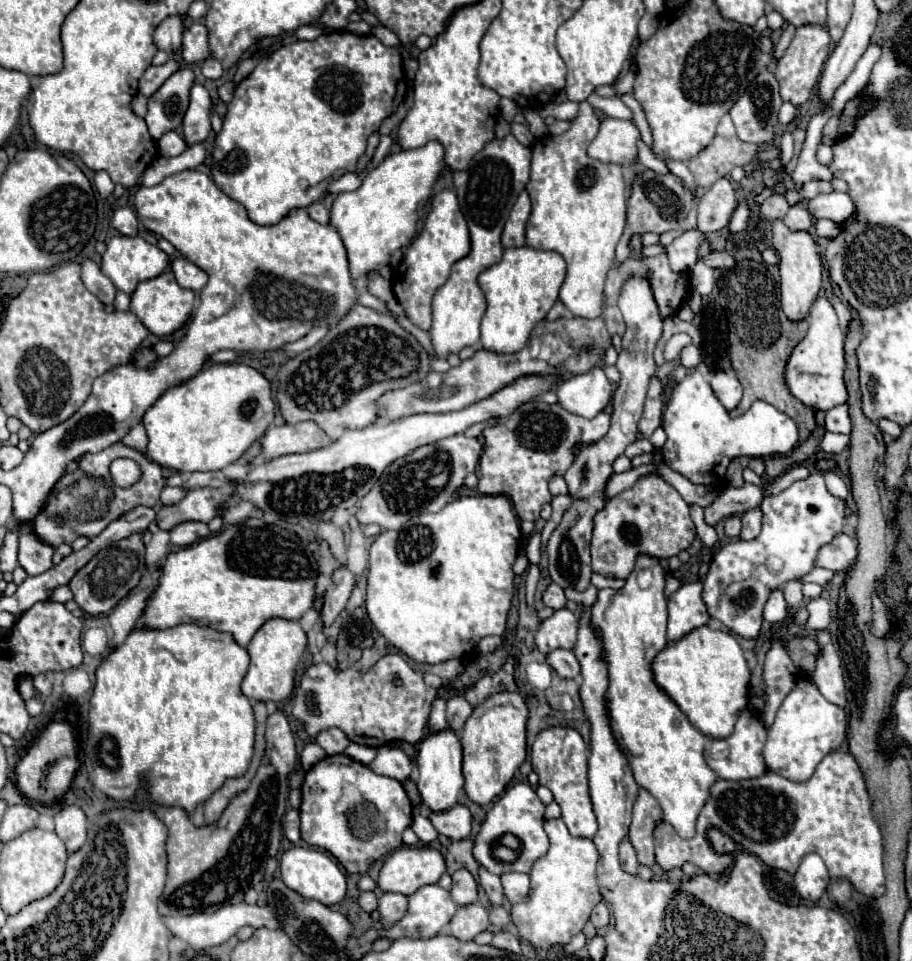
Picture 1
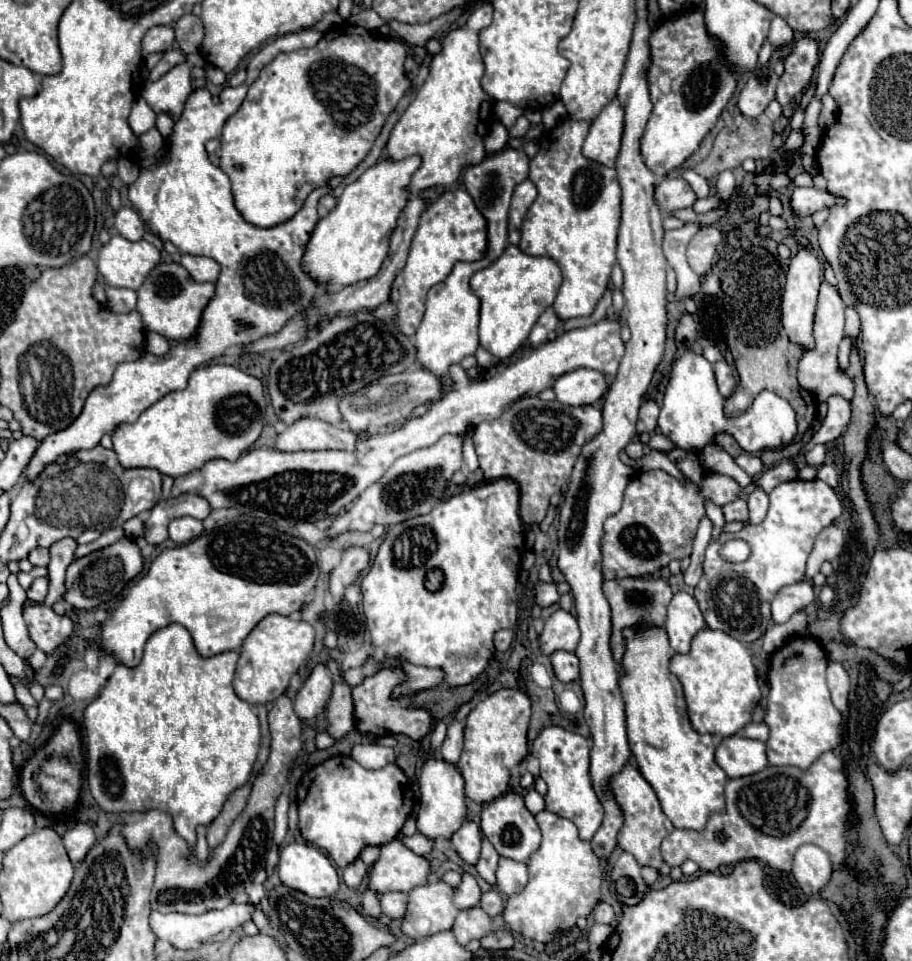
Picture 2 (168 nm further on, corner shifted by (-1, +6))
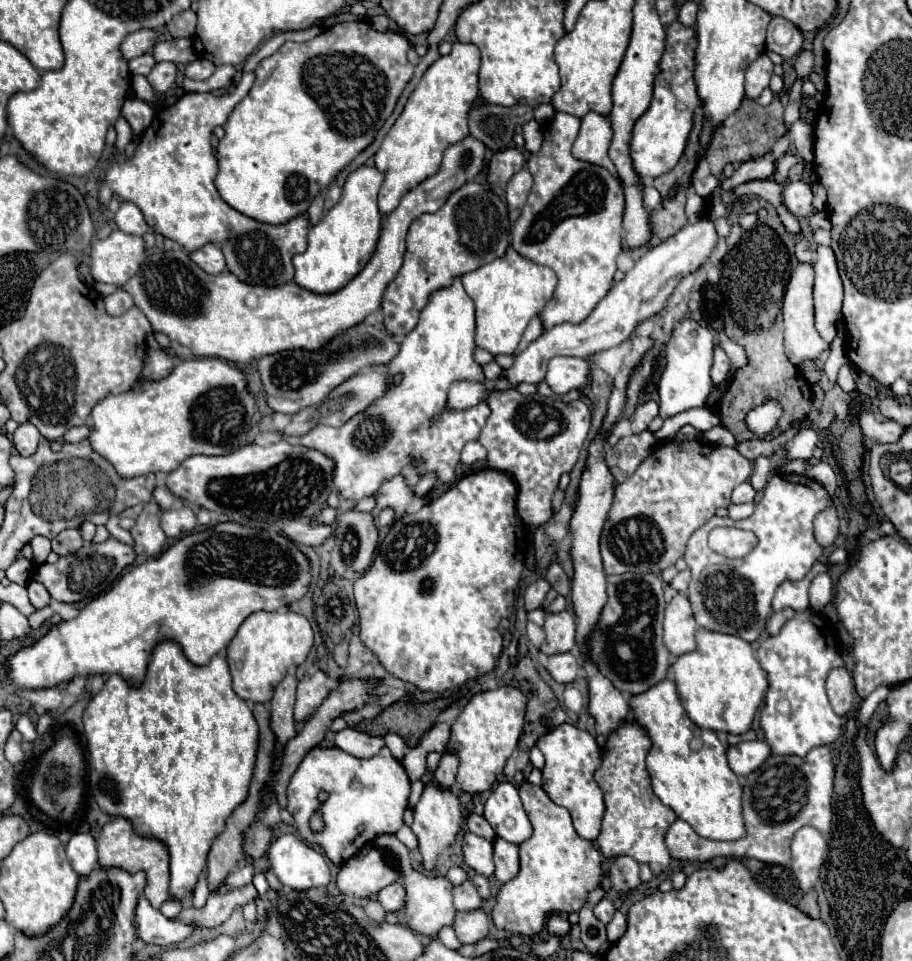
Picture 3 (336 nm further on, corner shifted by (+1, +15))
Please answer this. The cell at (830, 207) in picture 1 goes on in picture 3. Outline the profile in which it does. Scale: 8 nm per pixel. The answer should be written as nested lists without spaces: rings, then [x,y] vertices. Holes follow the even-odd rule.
[[[791,181],[783,191],[783,203],[795,217],[809,217],[811,213],[815,213],[811,199],[811,185],[803,181]]]

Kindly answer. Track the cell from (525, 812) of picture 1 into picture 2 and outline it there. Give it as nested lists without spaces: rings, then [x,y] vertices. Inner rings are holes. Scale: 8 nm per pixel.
[[[507,792],[483,808],[481,832],[495,846],[499,856],[511,858],[517,862],[527,862],[529,856],[541,846],[541,830],[535,822],[535,816],[531,816],[531,812],[527,810],[523,794],[517,794],[517,792]]]

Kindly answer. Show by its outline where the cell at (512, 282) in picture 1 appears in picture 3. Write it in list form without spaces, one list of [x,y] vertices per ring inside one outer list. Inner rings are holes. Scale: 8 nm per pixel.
[[[509,247],[503,257],[483,265],[477,271],[463,275],[461,283],[477,309],[477,347],[493,355],[513,355],[527,323],[535,315],[539,315],[545,303],[553,297],[557,287],[557,275],[553,273],[553,269],[537,265]]]

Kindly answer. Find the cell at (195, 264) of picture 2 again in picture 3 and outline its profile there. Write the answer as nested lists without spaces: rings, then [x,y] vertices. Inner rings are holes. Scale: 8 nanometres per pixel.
[[[207,243],[205,247],[197,249],[191,253],[191,259],[209,275],[219,275],[225,271],[225,257],[221,253],[219,247],[215,247],[213,243]]]

